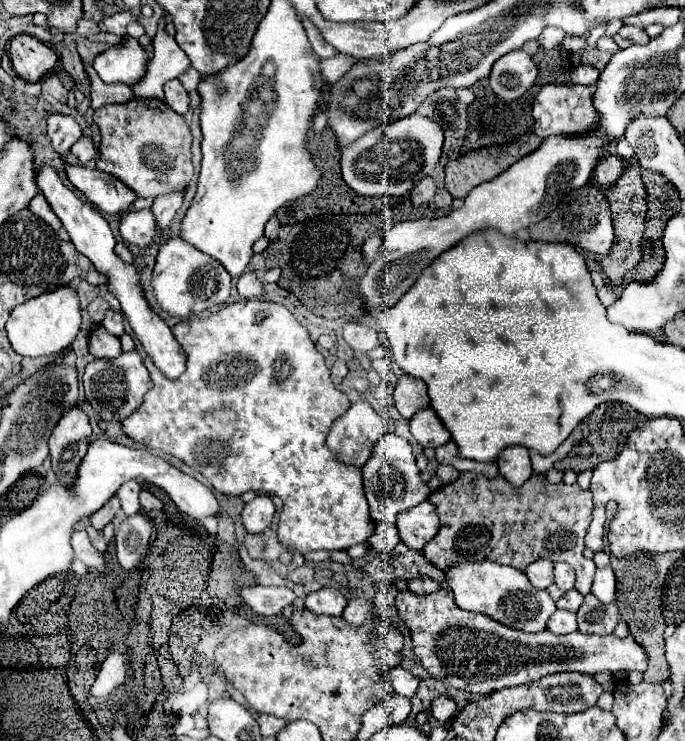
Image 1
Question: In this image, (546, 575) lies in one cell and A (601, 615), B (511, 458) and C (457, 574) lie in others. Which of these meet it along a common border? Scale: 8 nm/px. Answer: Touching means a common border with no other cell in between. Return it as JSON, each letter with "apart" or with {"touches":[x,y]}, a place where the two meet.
{"A":"apart","B":"apart","C":{"touches":[531,582]}}

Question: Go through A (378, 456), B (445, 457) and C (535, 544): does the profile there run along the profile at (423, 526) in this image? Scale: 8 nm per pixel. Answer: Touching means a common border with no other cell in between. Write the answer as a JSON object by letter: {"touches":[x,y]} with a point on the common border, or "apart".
{"A":{"touches":[408,508]},"B":"apart","C":{"touches":[438,523]}}

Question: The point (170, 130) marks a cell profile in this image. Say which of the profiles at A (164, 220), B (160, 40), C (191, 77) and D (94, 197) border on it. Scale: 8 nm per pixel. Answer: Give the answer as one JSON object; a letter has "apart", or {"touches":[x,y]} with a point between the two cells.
{"A":{"touches":[169,191]},"B":{"touches":[148,98]},"C":"apart","D":{"touches":[119,180]}}

